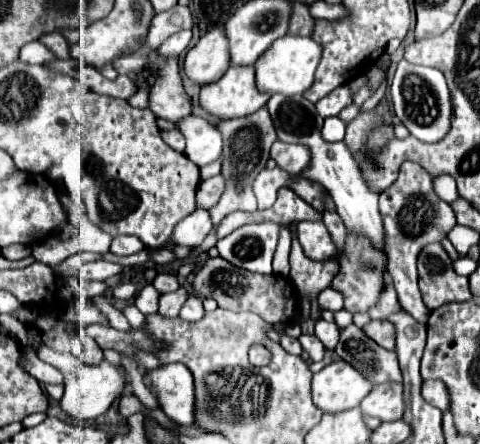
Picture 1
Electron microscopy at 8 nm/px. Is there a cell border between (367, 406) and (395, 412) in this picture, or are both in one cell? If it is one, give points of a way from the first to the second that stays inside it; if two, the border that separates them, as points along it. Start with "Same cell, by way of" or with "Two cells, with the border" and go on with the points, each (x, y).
Same cell, by way of (381, 411)

